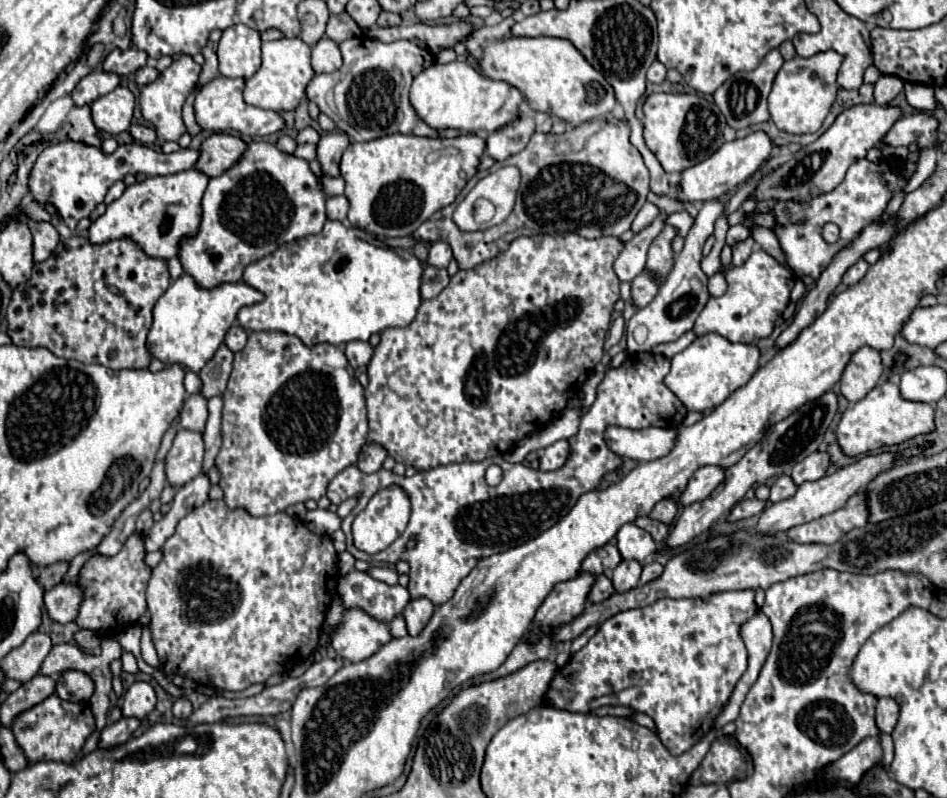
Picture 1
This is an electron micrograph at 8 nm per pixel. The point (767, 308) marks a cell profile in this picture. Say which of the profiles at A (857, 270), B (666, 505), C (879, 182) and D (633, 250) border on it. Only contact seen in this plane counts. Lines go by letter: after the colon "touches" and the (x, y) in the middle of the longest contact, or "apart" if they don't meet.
A: apart
B: apart
C: touches (791, 271)
D: apart

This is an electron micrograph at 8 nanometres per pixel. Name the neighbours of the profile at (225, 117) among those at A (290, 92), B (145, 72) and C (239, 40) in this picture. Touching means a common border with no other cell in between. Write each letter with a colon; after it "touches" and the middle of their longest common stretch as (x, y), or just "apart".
A: touches (253, 104)
B: apart
C: touches (232, 77)

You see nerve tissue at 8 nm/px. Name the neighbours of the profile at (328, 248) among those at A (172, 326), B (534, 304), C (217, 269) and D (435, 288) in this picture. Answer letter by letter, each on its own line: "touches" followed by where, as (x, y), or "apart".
A: touches (251, 304)
B: touches (404, 326)
C: touches (281, 246)
D: touches (421, 282)

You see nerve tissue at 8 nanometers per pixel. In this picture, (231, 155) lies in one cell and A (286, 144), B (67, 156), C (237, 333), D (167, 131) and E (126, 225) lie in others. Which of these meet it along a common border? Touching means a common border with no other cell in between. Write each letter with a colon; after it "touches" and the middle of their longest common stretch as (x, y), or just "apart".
A: apart
B: touches (198, 158)
C: apart
D: apart
E: touches (202, 172)

